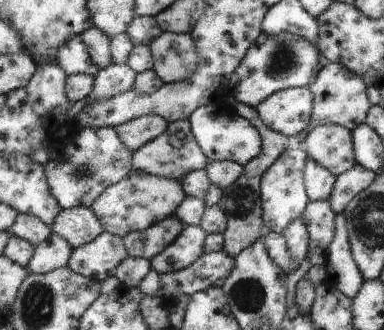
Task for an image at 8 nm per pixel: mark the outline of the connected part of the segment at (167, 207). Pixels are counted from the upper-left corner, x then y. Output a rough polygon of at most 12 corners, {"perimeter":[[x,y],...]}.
{"perimeter":[[133,168],[93,209],[126,238],[174,216],[180,181]]}

